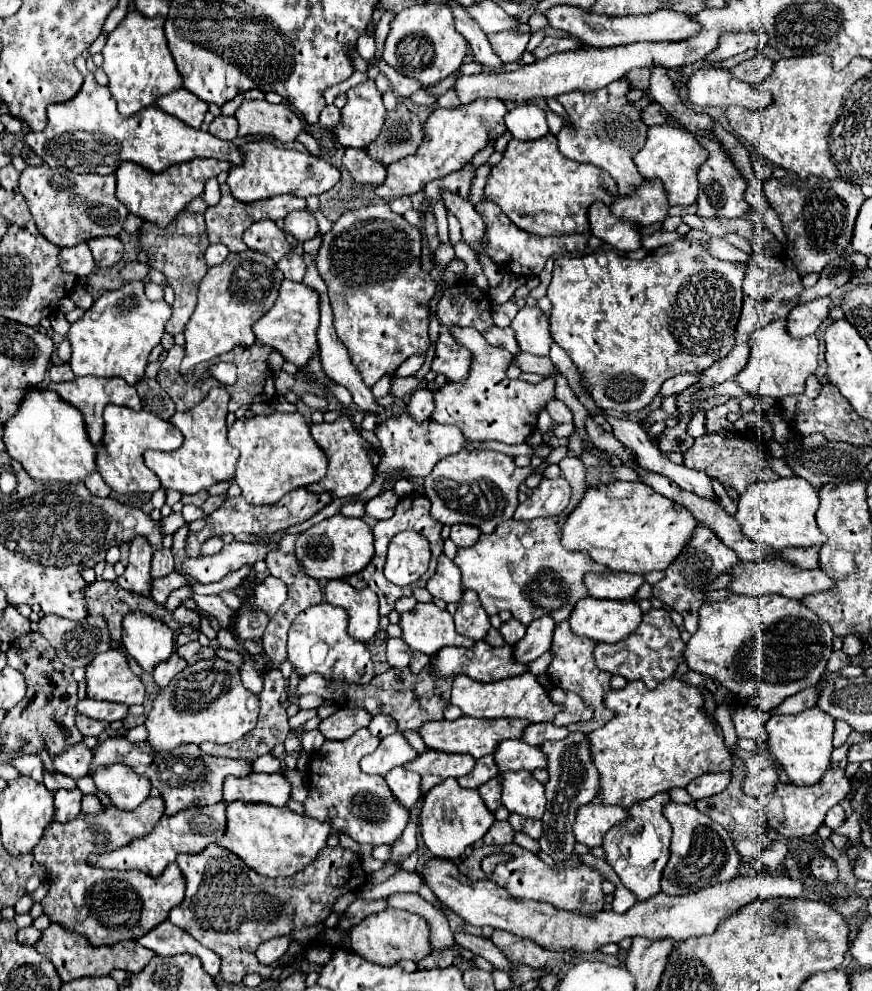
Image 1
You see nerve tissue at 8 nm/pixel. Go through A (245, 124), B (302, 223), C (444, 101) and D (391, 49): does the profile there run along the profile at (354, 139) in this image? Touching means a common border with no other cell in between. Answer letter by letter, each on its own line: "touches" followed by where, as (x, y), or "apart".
A: apart
B: apart
C: apart
D: apart

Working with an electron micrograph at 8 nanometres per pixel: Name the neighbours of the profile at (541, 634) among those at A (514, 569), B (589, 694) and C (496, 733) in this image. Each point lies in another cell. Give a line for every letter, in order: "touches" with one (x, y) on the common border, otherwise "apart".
A: touches (541, 617)
B: touches (551, 636)
C: apart

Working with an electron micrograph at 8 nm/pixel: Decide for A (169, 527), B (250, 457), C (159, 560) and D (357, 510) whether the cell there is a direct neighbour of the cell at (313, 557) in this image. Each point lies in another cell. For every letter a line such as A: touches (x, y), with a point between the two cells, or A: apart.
A: apart
B: apart
C: apart
D: touches (350, 517)

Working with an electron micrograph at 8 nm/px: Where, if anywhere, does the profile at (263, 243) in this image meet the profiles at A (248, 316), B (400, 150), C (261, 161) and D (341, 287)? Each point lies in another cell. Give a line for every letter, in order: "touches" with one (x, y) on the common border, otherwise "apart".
A: touches (263, 254)
B: apart
C: apart
D: apart

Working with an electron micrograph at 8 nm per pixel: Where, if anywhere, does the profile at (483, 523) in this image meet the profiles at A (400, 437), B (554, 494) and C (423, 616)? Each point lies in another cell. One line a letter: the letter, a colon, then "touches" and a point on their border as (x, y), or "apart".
A: touches (442, 459)
B: touches (514, 510)
C: apart

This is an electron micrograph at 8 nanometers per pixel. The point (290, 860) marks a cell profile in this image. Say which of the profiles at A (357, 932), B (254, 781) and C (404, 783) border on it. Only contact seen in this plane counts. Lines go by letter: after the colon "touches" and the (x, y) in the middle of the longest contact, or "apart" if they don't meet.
A: apart
B: touches (257, 802)
C: apart

